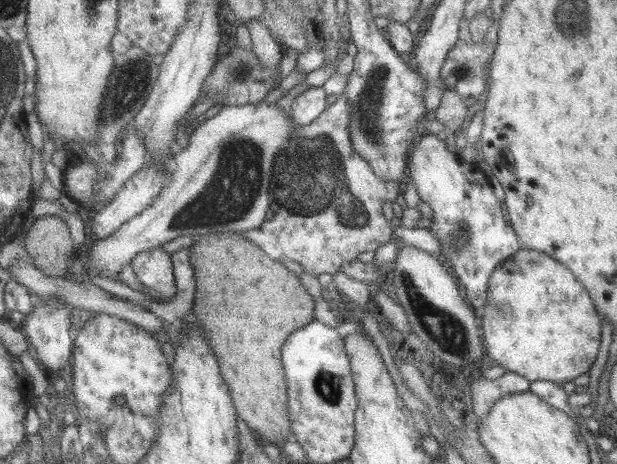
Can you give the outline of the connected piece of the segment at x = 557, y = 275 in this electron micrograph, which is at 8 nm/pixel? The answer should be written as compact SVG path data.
M519 248L509 258L502 260L489 275L487 283L486 299L484 302L484 308L480 311L481 317L481 334L484 344L484 351L486 352L487 362L489 364L495 364L502 368L503 372L509 372L519 376L519 378L525 379L528 383L535 382L535 380L549 380L549 382L555 382L562 384L563 382L573 381L577 376L585 374L590 370L591 364L596 360L600 344L601 324L597 311L592 300L589 298L587 291L583 288L580 282L573 276L573 273L560 262L549 258L546 254L541 254L536 250Z

